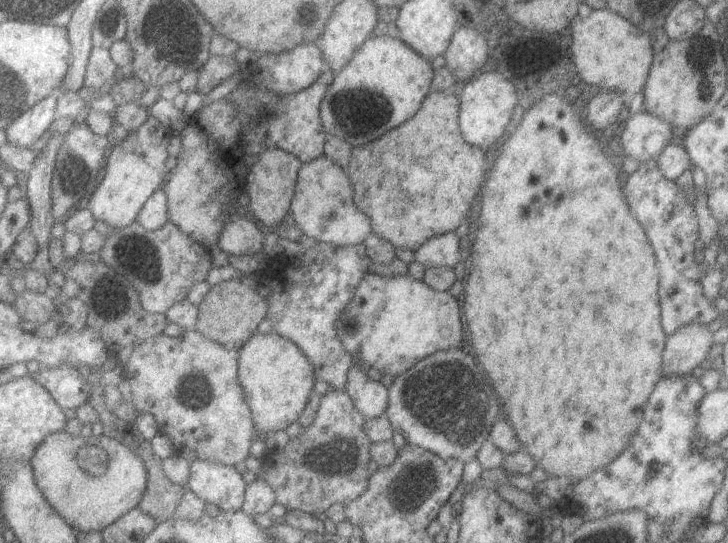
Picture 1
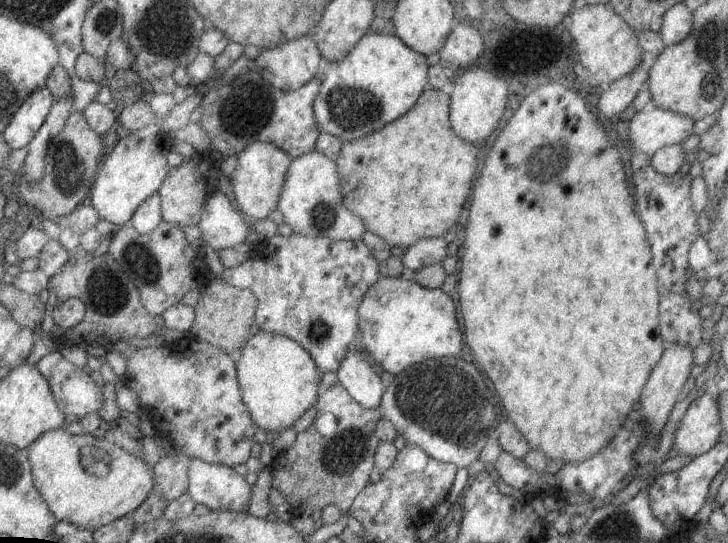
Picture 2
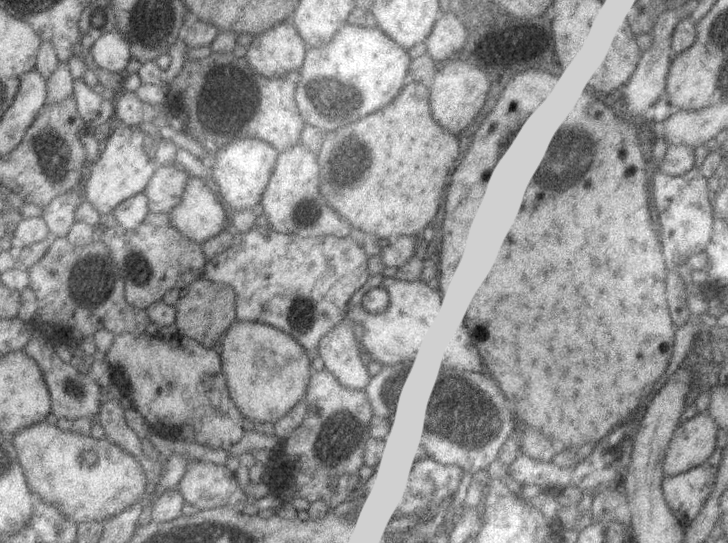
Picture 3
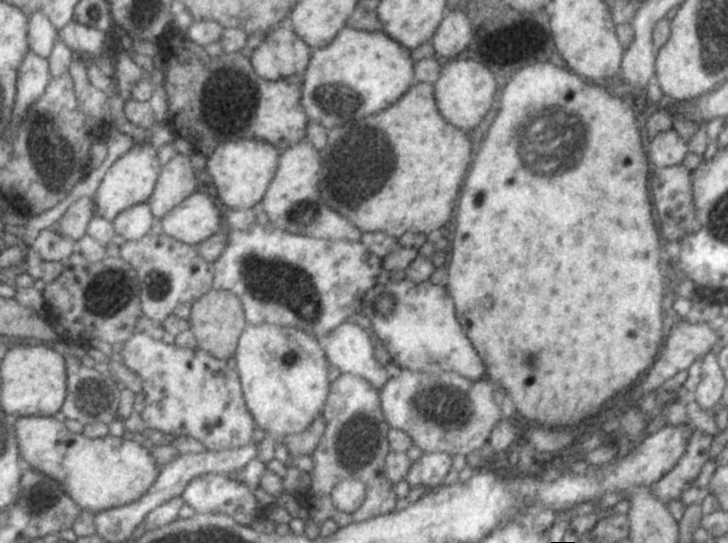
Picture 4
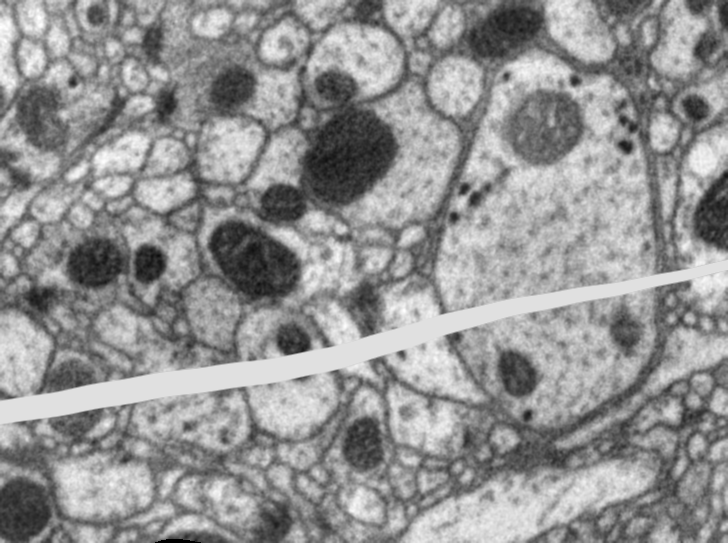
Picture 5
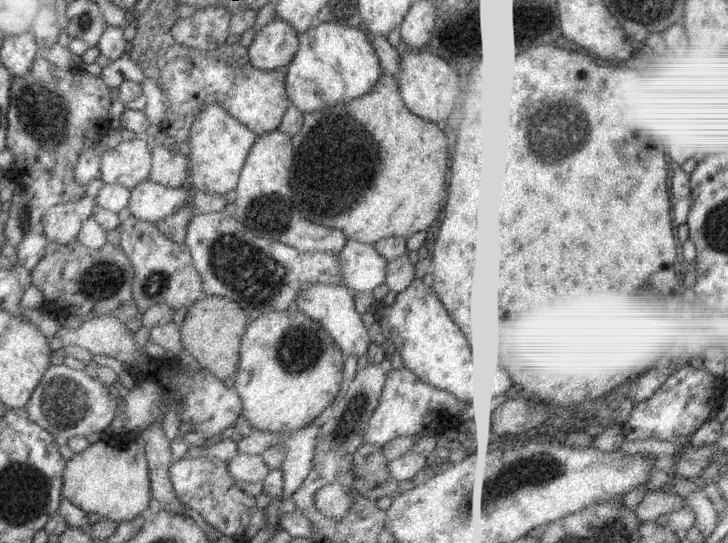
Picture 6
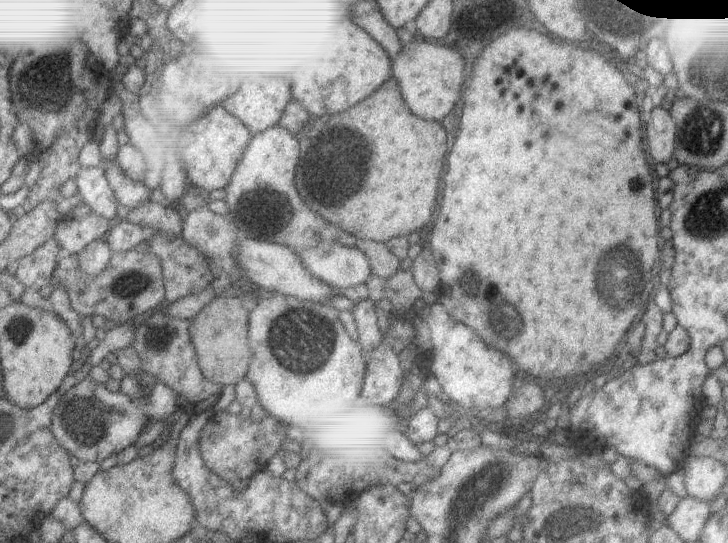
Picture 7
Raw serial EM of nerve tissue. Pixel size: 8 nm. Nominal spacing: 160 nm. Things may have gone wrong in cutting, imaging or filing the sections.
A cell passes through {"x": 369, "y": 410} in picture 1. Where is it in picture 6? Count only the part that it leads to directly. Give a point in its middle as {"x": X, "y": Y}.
{"x": 332, "y": 306}

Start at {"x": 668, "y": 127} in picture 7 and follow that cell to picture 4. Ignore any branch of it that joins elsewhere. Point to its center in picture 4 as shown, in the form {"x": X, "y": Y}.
{"x": 667, "y": 149}

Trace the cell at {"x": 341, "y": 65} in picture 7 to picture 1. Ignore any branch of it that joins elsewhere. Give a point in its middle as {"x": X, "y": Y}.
{"x": 384, "y": 84}

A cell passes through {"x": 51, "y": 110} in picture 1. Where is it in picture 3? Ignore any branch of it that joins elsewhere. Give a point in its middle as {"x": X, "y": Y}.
{"x": 33, "y": 96}

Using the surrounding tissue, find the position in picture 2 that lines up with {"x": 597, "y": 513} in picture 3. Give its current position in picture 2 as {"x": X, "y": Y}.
{"x": 586, "y": 508}

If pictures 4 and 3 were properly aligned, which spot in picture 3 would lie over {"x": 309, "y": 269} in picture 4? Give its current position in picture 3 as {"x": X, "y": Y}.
{"x": 297, "y": 267}

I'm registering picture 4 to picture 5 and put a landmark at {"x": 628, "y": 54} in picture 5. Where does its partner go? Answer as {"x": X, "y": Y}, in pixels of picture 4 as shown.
{"x": 633, "y": 62}

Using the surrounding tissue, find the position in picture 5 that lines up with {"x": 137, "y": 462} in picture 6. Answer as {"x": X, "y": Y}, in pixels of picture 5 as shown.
{"x": 144, "y": 472}

